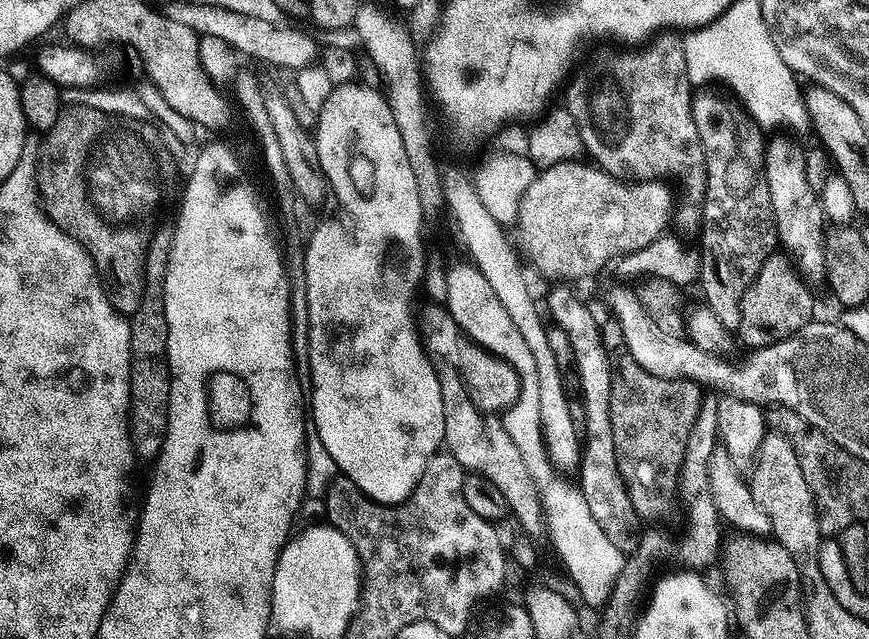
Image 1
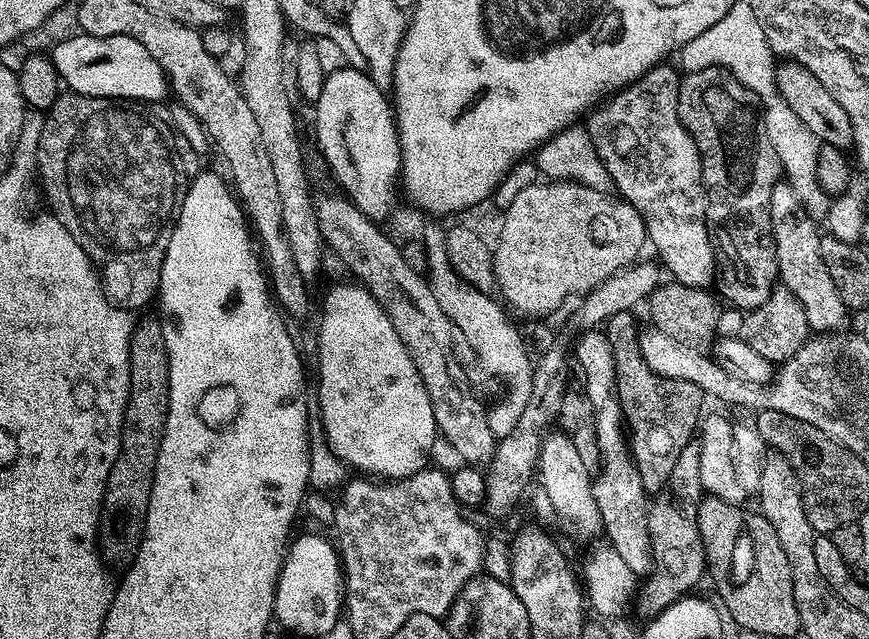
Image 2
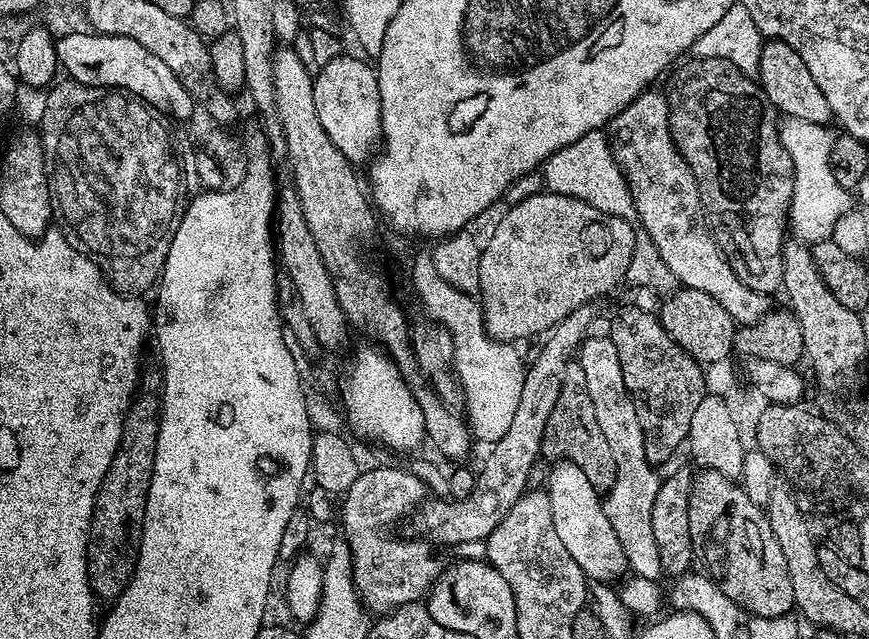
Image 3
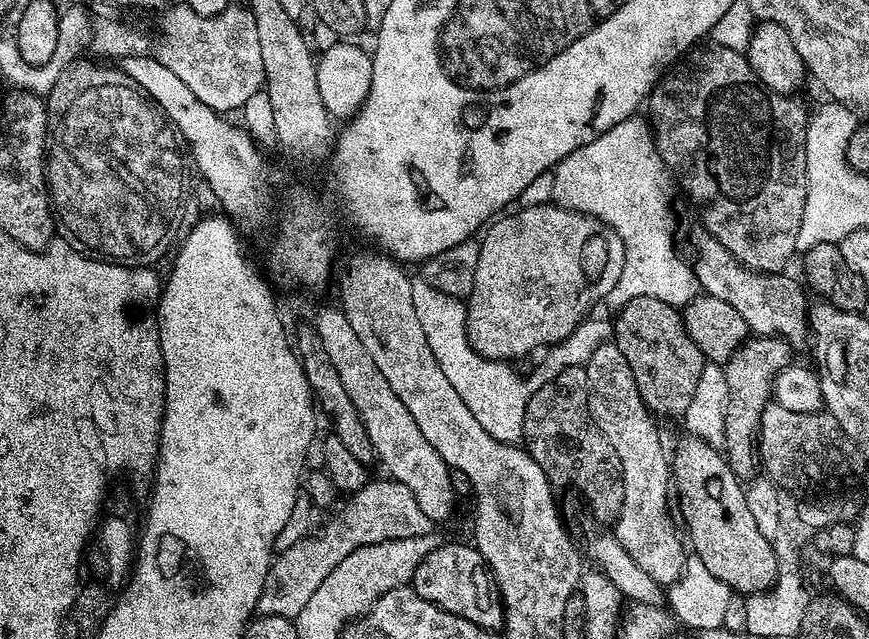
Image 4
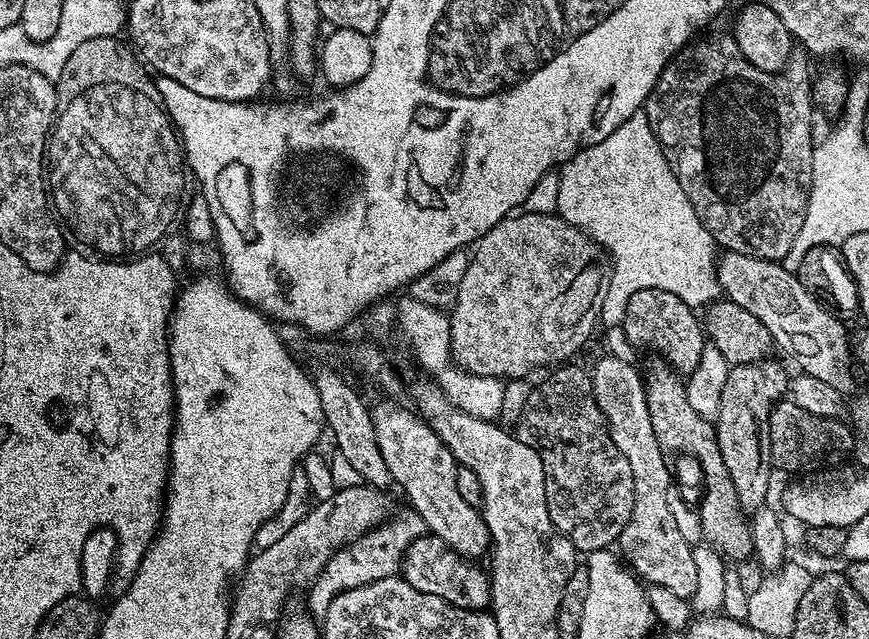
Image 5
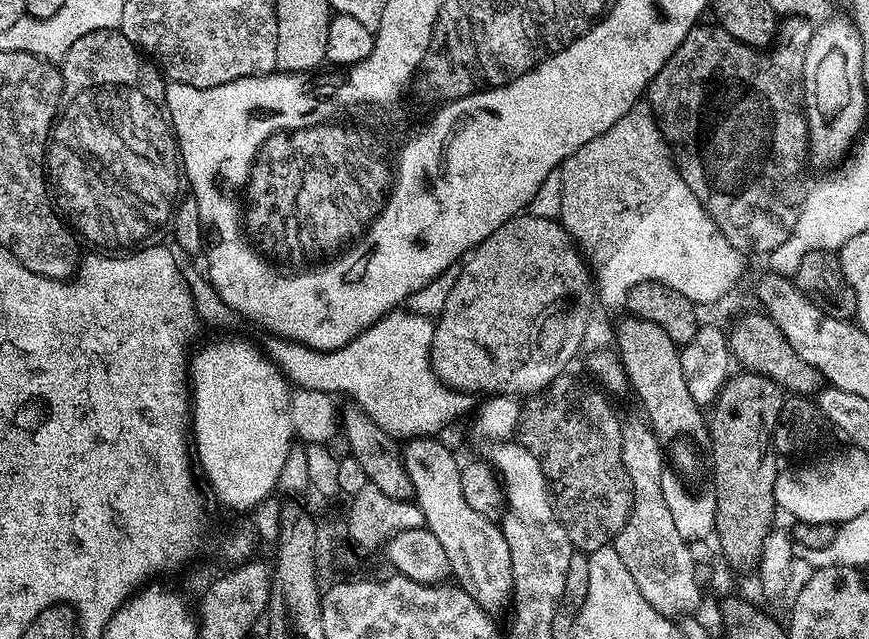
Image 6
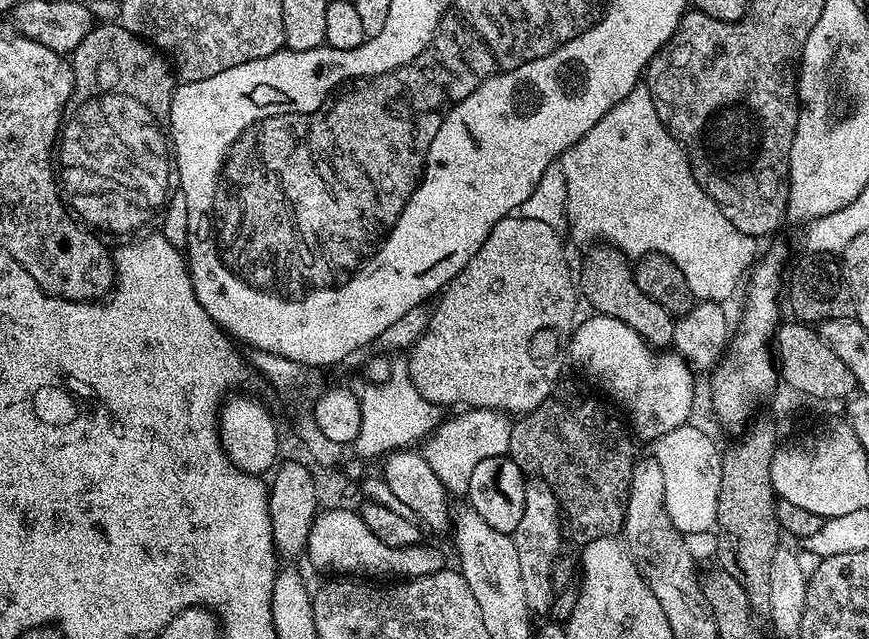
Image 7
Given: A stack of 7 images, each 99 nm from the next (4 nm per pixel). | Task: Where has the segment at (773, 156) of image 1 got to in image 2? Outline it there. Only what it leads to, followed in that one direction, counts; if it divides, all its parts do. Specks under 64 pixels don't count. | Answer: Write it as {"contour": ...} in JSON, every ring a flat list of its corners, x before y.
{"contour":[[777,182,772,187,770,222,772,237,776,243,779,283,790,289,794,298,798,298,798,302,802,302,802,310,806,310,809,329,816,334,827,334,843,329,844,319,850,316,850,309,838,295,838,286,834,286,830,278,830,270,826,270,826,262,822,262,821,229,816,229,817,221,805,208,793,184]]}

